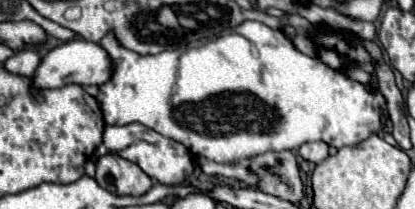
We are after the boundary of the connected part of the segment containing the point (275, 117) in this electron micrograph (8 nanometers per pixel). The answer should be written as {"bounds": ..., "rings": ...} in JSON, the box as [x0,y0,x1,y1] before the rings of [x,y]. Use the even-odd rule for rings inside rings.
{"bounds":[97,22,385,164],"rings":[[[243,22],[229,34],[217,40],[201,40],[185,54],[161,52],[157,56],[141,56],[119,46],[115,36],[107,34],[101,46],[113,62],[113,76],[99,86],[97,102],[107,124],[141,122],[147,128],[181,142],[193,156],[213,162],[231,164],[263,152],[297,150],[305,142],[321,140],[329,146],[353,146],[383,130],[381,114],[385,108],[383,94],[377,88],[367,88],[323,64],[319,58],[301,54],[291,40],[261,22]]]}

